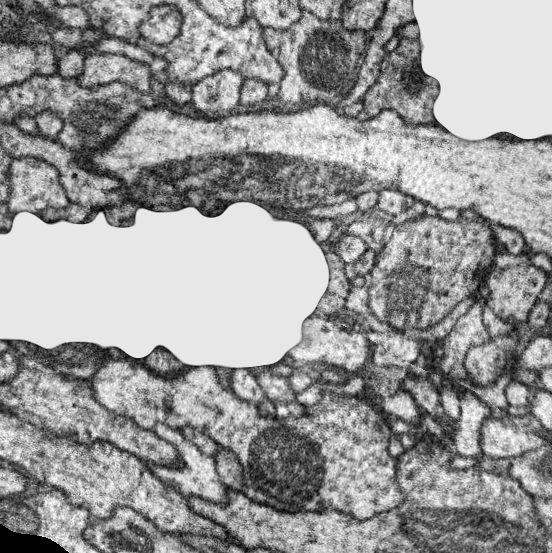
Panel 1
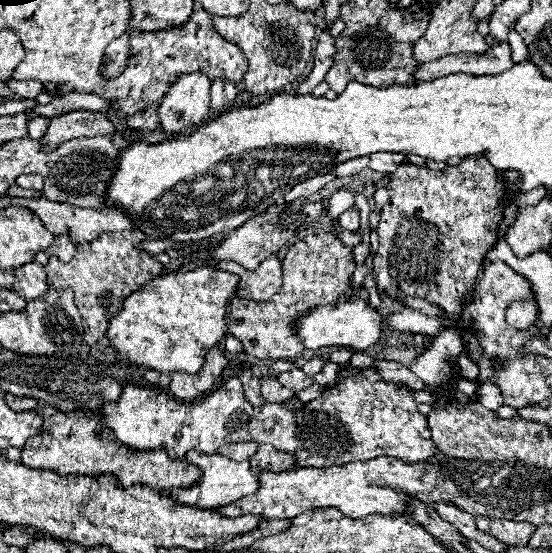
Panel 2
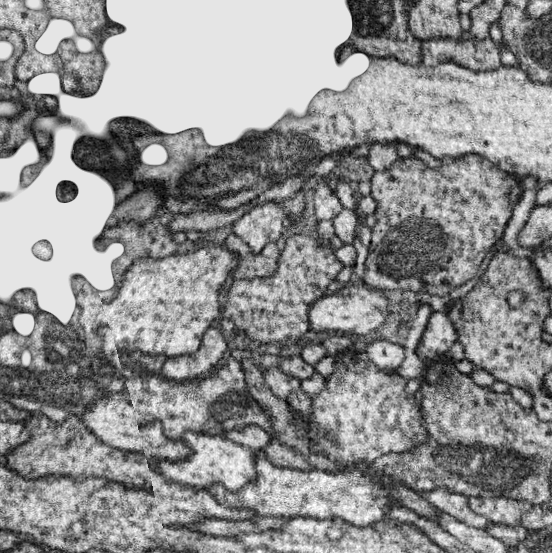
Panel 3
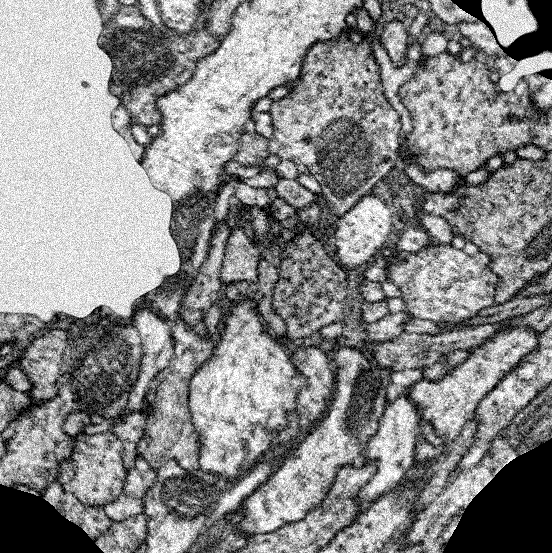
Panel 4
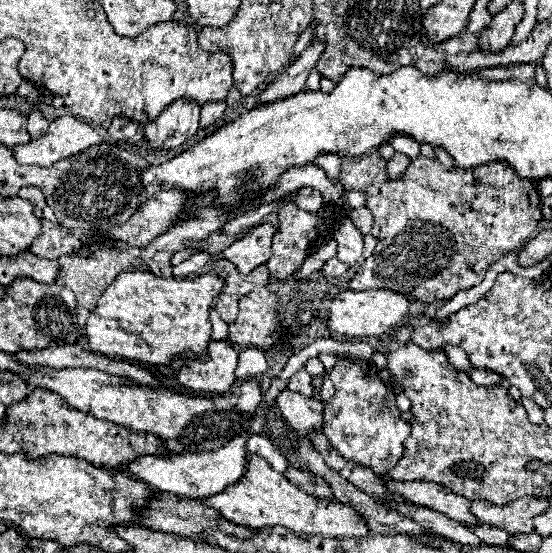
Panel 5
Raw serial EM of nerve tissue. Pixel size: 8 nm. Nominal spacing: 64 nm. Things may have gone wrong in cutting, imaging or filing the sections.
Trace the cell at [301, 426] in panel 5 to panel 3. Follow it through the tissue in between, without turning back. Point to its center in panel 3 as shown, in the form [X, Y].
[283, 385]

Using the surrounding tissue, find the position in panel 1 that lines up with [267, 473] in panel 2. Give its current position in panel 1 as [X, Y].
[229, 486]

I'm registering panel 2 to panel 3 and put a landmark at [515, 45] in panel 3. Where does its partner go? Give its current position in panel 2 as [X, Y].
[533, 44]

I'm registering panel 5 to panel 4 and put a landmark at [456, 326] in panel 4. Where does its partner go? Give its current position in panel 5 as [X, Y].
[335, 463]

